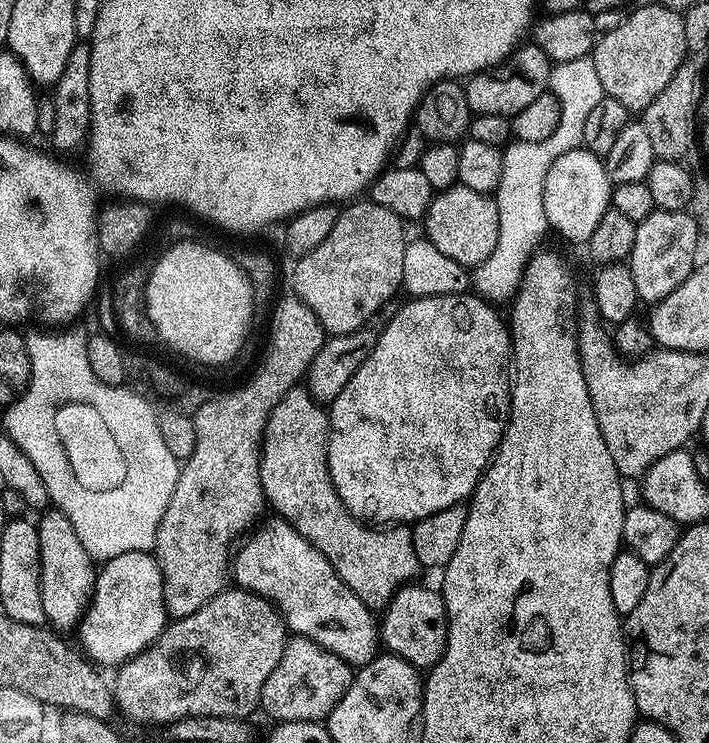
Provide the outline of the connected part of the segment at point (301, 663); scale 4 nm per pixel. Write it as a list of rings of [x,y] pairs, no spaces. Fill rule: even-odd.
[[[289,635],[282,650],[282,659],[278,666],[274,666],[270,678],[266,678],[266,686],[262,686],[260,708],[272,722],[327,721],[342,694],[346,694],[353,675],[353,665],[347,664],[338,654],[318,646],[318,642],[305,636]]]

